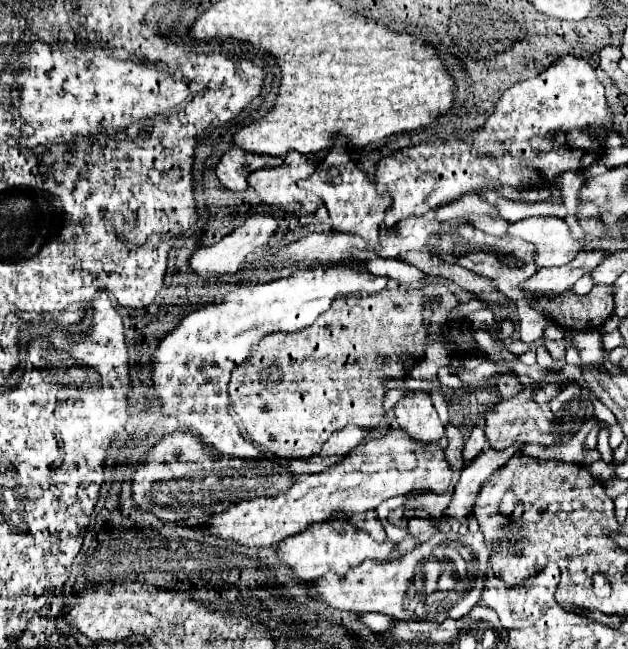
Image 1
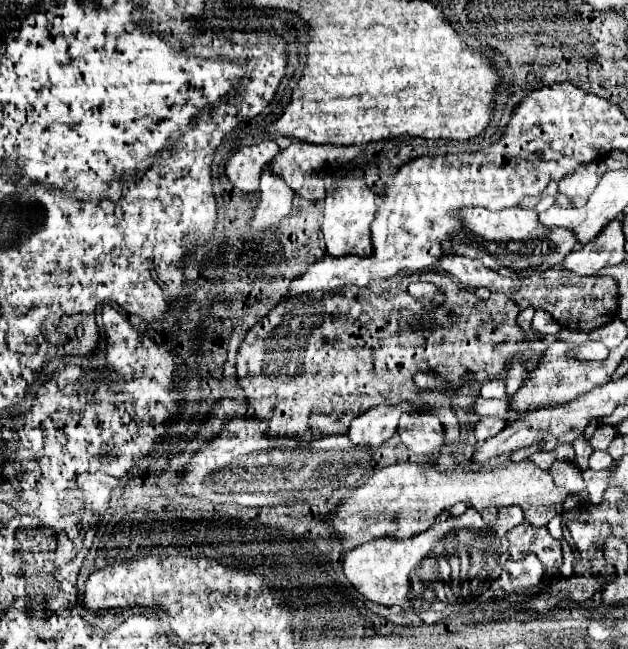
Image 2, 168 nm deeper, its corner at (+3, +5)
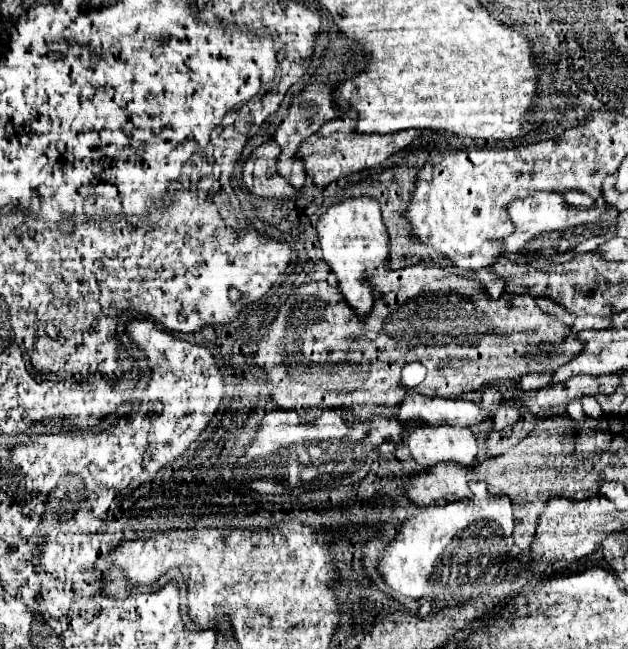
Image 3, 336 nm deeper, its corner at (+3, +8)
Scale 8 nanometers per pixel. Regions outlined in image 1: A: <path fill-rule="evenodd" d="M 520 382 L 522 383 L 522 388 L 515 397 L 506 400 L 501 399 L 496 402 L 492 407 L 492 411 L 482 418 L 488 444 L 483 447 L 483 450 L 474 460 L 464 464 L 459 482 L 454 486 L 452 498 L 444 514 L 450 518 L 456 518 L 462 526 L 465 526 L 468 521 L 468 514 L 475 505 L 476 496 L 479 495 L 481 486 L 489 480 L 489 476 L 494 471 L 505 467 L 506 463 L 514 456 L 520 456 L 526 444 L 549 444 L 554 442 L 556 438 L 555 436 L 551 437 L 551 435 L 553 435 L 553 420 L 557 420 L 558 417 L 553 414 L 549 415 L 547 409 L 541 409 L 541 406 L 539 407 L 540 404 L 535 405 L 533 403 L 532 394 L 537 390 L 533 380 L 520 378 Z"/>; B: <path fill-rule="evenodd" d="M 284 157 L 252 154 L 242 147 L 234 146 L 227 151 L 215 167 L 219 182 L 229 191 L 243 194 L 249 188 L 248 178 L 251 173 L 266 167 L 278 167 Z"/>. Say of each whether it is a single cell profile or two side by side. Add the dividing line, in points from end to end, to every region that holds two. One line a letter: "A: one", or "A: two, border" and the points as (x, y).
A: two, border (488, 444), (499, 449), (509, 446), (514, 442), (521, 441), (525, 444)
B: one

